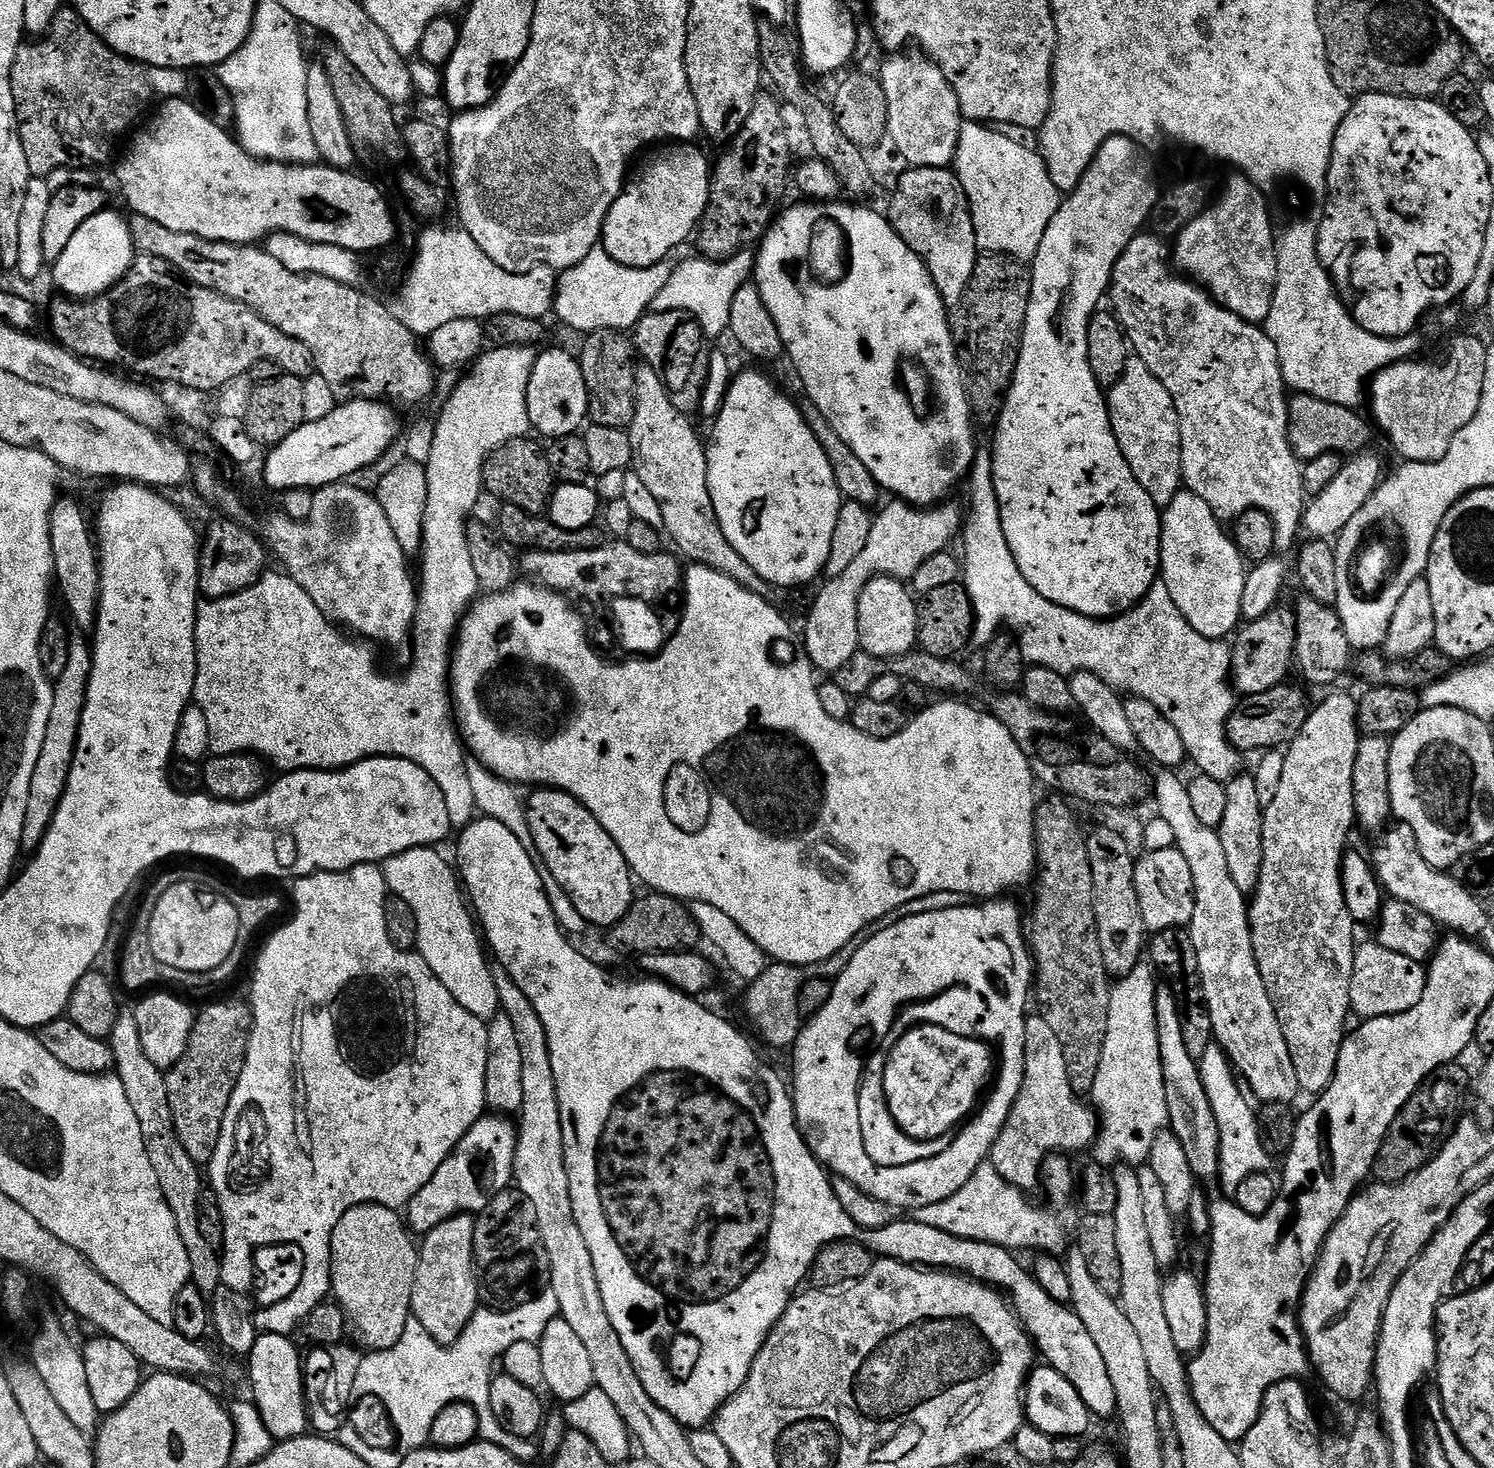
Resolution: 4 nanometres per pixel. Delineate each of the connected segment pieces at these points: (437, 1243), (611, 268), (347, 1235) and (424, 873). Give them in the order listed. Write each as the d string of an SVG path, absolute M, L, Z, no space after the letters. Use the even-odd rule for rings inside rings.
M461 1214L444 1220L437 1228L425 1233L421 1239L423 1242L418 1252L418 1258L410 1282L410 1302L417 1320L420 1322L421 1326L432 1335L428 1335L429 1337L438 1337L436 1335L439 1334L443 1322L452 1329L452 1332L458 1332L479 1309L480 1303L478 1303L478 1298L480 1299L480 1296L478 1288L477 1285L476 1288L472 1285L472 1276L474 1280L472 1243L474 1242L475 1229L475 1219L473 1219L471 1215ZM443 1306L446 1308L444 1320L440 1317L440 1309L442 1309Z
M603 254L588 256L579 259L575 264L567 267L558 280L558 286L554 288L552 298L552 311L554 310L560 324L566 328L572 328L579 334L591 334L594 332L607 332L609 330L631 329L640 323L641 316L649 311L654 300L654 287L652 288L652 272L643 268L622 266Z
M358 1204L339 1213L328 1237L326 1270L332 1283L330 1296L342 1309L347 1327L349 1324L357 1328L356 1340L364 1350L387 1348L398 1336L395 1288L396 1275L404 1264L400 1251L406 1232L401 1217L399 1220L396 1215L393 1209L378 1204Z
M412 848L383 861L383 868L385 886L412 911L412 920L416 923L416 948L420 951L419 963L426 969L427 975L443 989L451 1003L458 1005L477 1021L490 1021L498 1011L498 1002L492 998L492 990L476 965L475 954L468 949L468 940L463 932L464 924L456 917L456 908L452 905L452 896L448 893L447 882L444 881L444 864L440 861L439 854L428 848Z

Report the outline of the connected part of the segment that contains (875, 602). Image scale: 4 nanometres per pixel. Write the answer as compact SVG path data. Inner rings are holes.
M891 575L877 576L860 587L853 617L859 649L867 656L881 657L884 652L905 654L913 651L914 637L918 632L918 612L914 600L912 604L913 593L899 583L903 584Z

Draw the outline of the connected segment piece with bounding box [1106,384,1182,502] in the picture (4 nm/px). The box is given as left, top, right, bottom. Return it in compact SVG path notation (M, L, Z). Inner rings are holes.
M1122 384L1107 393L1108 409L1111 412L1112 428L1116 432L1116 440L1128 459L1128 464L1136 474L1136 480L1156 500L1171 501L1177 492L1181 491L1182 481L1180 479L1180 466L1177 457L1174 455L1174 444L1170 439L1170 432L1164 429L1164 416L1152 405L1152 400L1136 384Z

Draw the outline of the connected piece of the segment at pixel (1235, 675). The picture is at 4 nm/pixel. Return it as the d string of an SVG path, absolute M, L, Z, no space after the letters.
M1267 614L1259 620L1245 623L1245 628L1235 633L1232 644L1232 680L1237 693L1244 696L1262 694L1285 683L1288 663L1294 660L1294 636L1290 624L1275 614Z

